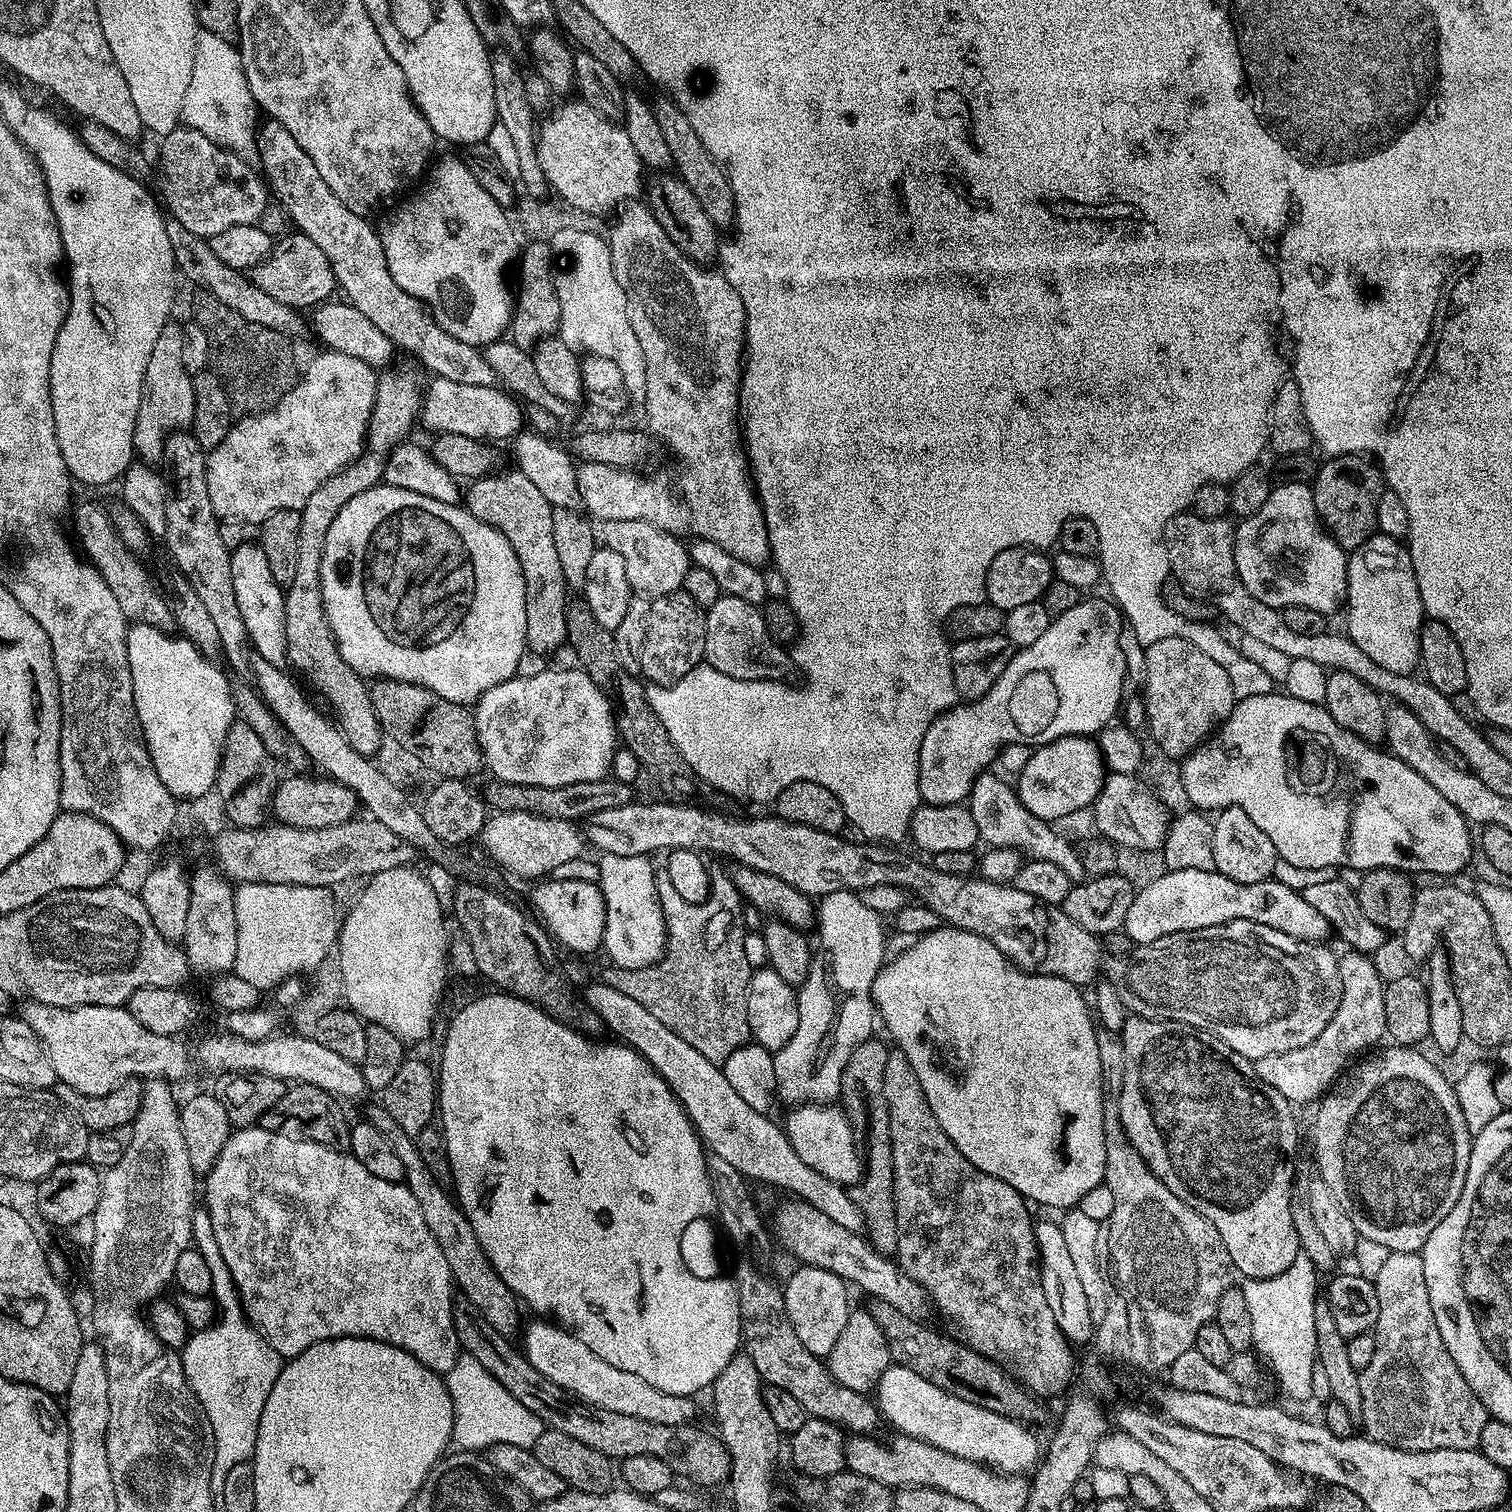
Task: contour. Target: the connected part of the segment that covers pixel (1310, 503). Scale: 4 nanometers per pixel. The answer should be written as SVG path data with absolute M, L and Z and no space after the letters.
M1307 483L1280 484L1272 489L1270 498L1253 516L1243 517L1235 529L1236 545L1234 546L1234 562L1240 575L1240 581L1250 590L1256 599L1266 602L1266 606L1281 610L1290 606L1310 606L1310 610L1318 610L1331 614L1345 607L1348 598L1348 557L1349 553L1334 542L1329 532L1324 531L1320 516L1314 506L1314 494Z

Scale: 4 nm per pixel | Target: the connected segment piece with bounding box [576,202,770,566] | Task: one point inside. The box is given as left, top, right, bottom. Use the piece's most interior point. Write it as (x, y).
(689, 321)

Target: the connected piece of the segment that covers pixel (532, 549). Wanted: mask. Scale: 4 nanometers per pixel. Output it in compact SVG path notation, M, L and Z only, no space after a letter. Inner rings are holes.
M519 470L500 471L481 476L467 485L466 507L474 518L497 528L506 542L514 546L514 554L518 558L518 566L522 566L522 578L526 582L524 643L531 651L551 654L560 647L563 649L568 639L564 608L570 599L570 589L564 581L562 566L558 563L558 550L554 546L553 507L526 474Z

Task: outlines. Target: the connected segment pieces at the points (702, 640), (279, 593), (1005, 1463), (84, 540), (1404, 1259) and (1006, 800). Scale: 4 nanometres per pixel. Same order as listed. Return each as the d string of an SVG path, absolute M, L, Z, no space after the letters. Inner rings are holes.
M683 590L652 601L646 618L646 642L642 642L639 675L648 684L673 684L704 660L706 646L705 609Z
M244 543L231 549L231 553L230 579L234 581L234 598L238 602L239 612L242 613L242 622L246 622L248 641L252 643L259 659L283 665L288 659L285 589L278 582L274 582L274 574L270 574L270 562L266 562L266 554L259 543Z
M890 1366L880 1375L874 1389L874 1403L881 1417L887 1423L889 1420L897 1433L912 1436L1000 1474L1020 1474L1016 1472L1035 1469L1042 1456L1031 1427L966 1402L903 1366Z
M84 500L75 505L70 512L70 521L76 527L75 539L80 539L79 547L83 555L106 578L106 586L114 590L114 598L118 598L118 606L122 606L125 620L132 624L146 624L154 626L163 632L175 633L176 615L172 612L171 605L156 593L147 572L135 560L133 549L128 548L116 533L116 526L110 512L92 500Z
M1390 1252L1374 1283L1380 1303L1374 1329L1374 1358L1370 1358L1370 1366L1359 1369L1362 1390L1359 1419L1364 1420L1363 1431L1371 1439L1407 1452L1479 1449L1482 1426L1486 1426L1490 1417L1486 1406L1482 1406L1470 1386L1466 1386L1462 1370L1454 1366L1454 1358L1450 1358L1450 1350L1446 1350L1442 1334L1438 1334L1438 1322L1434 1322L1434 1310L1426 1290L1423 1255L1420 1252Z
M988 770L981 772L980 777L974 782L971 796L966 801L967 807L971 808L974 814L974 823L978 826L981 841L985 845L988 843L987 847L992 850L1010 848L1013 852L1019 852L1034 860L1054 862L1054 866L1066 870L1073 882L1083 881L1086 873L1073 841L1053 827L1049 821L1030 814L1030 810L1026 810L1026 806L1020 804L1015 787L1009 781L1007 784L1003 775L991 776L990 773Z

